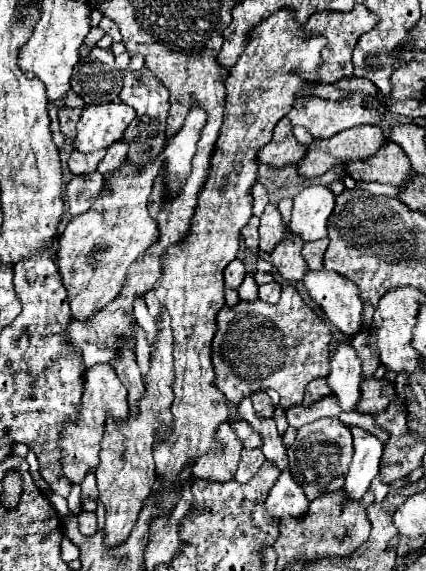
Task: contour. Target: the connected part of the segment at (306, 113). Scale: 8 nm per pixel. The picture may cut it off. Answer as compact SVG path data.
M353 94L351 98L341 100L341 102L331 102L331 100L323 100L323 98L315 98L315 96L301 96L293 102L293 108L289 110L287 118L291 120L293 128L305 126L313 138L331 138L331 136L339 134L341 130L347 130L353 126L377 124L381 114L377 110L363 108L363 96L361 94Z

